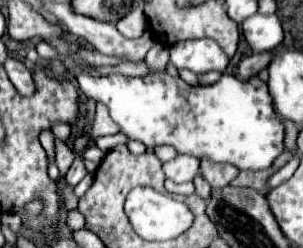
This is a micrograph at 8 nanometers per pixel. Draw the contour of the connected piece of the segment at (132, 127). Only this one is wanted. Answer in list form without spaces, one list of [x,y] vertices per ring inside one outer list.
[[[150,73],[146,77],[78,75],[76,81],[86,97],[108,107],[120,133],[142,141],[146,147],[170,145],[178,155],[230,163],[240,171],[268,169],[284,151],[284,125],[274,113],[268,85],[258,77],[242,81],[224,73],[214,85],[196,87],[168,73]]]

